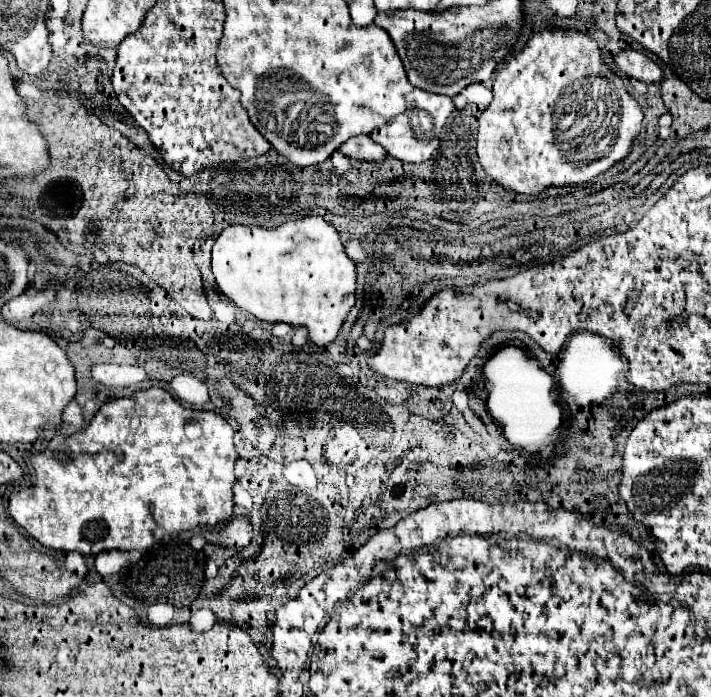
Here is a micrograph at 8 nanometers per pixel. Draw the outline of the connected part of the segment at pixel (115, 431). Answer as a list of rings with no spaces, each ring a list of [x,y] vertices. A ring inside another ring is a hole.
[[[157,386],[139,390],[129,398],[105,402],[85,430],[71,436],[55,436],[43,452],[31,456],[37,482],[29,490],[11,494],[9,514],[45,548],[75,550],[85,556],[105,550],[139,550],[145,554],[165,534],[174,537],[179,532],[215,526],[231,518],[233,466],[237,460],[233,434],[235,430],[221,414],[183,408],[167,390]]]

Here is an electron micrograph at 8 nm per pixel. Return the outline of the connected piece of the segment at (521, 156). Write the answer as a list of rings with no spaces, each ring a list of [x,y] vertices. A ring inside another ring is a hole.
[[[559,28],[541,30],[495,74],[493,100],[479,118],[477,158],[487,176],[499,186],[517,194],[535,196],[551,186],[589,184],[613,164],[625,160],[637,142],[641,122],[643,112],[637,100],[631,98],[621,78],[605,64],[593,36]],[[589,126],[613,126],[613,130],[589,146]]]

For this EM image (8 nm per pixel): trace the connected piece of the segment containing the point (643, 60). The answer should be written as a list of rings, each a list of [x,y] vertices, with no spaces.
[[[623,50],[619,54],[613,56],[615,64],[619,66],[619,70],[623,70],[629,78],[641,80],[645,84],[659,84],[663,80],[663,70],[659,68],[659,64],[637,50]]]

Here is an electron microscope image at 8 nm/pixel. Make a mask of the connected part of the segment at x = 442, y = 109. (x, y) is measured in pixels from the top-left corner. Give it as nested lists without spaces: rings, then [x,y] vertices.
[[[415,90],[415,92],[407,94],[407,110],[403,114],[399,114],[393,122],[373,130],[371,138],[377,144],[381,144],[397,160],[425,162],[439,148],[439,132],[443,130],[443,126],[453,110],[455,110],[455,106],[449,96]]]

